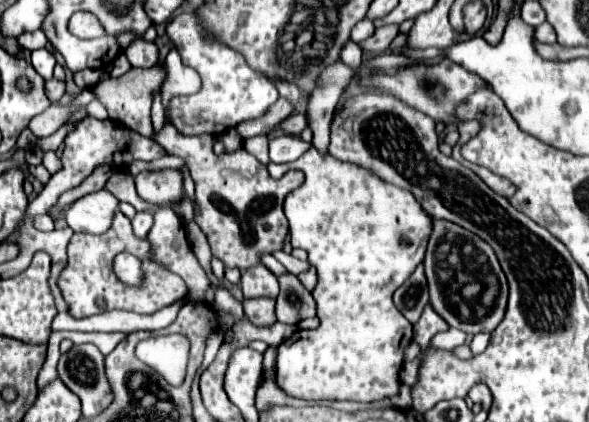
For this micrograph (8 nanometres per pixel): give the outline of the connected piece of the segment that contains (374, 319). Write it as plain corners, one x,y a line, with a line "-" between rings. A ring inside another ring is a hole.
314,146
294,162
270,164
268,172
272,178
282,178
292,168
302,170
306,182
286,196
284,214
290,224
292,248
306,250
308,262
318,270
318,284
312,290
312,296
318,304
320,326
316,330
296,330
278,346
278,386
304,400
376,402
394,396
400,386
398,372
402,366
402,352
412,340
412,324
398,312
392,294
424,260
432,216
422,210
422,204
414,200
414,194
408,190
384,182
358,164
342,162
328,152
322,154

